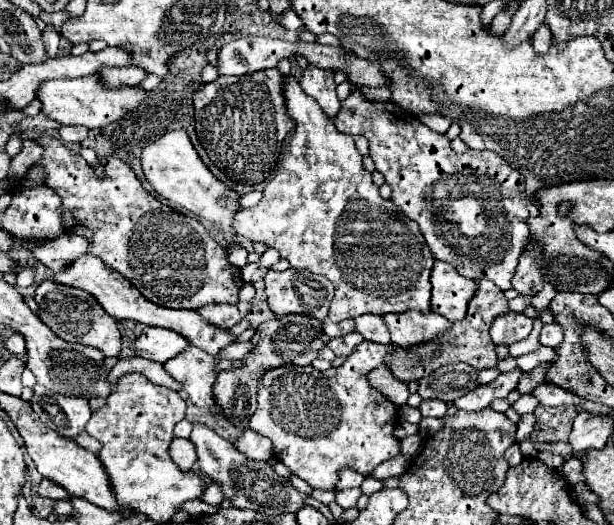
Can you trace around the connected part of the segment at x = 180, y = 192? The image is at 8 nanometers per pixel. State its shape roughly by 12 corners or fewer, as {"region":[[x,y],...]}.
{"region":[[183,129],[141,153],[163,199],[215,223],[229,243],[239,193],[201,163]]}

